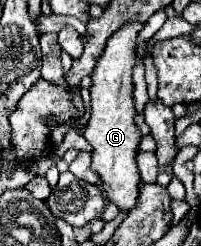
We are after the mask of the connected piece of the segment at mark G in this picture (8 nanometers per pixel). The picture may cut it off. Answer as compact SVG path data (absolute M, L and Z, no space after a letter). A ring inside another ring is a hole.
M130 20L108 38L106 48L92 72L90 120L84 130L84 138L92 144L92 170L100 176L100 186L106 200L118 206L120 212L136 208L140 194L138 186L142 182L136 166L136 154L142 140L142 132L134 122L136 108L134 108L134 82L132 82L138 34L142 28L144 28L142 22Z

